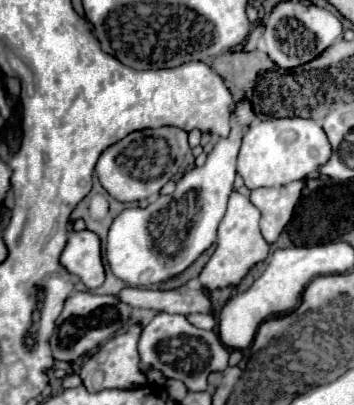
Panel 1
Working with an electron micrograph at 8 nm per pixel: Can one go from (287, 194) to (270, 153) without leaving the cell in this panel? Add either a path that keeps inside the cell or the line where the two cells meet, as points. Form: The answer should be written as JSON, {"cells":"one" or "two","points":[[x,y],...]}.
{"cells":"two","points":[[247,191],[259,189],[260,187],[281,187],[282,185],[289,185],[292,181],[307,178]]}

